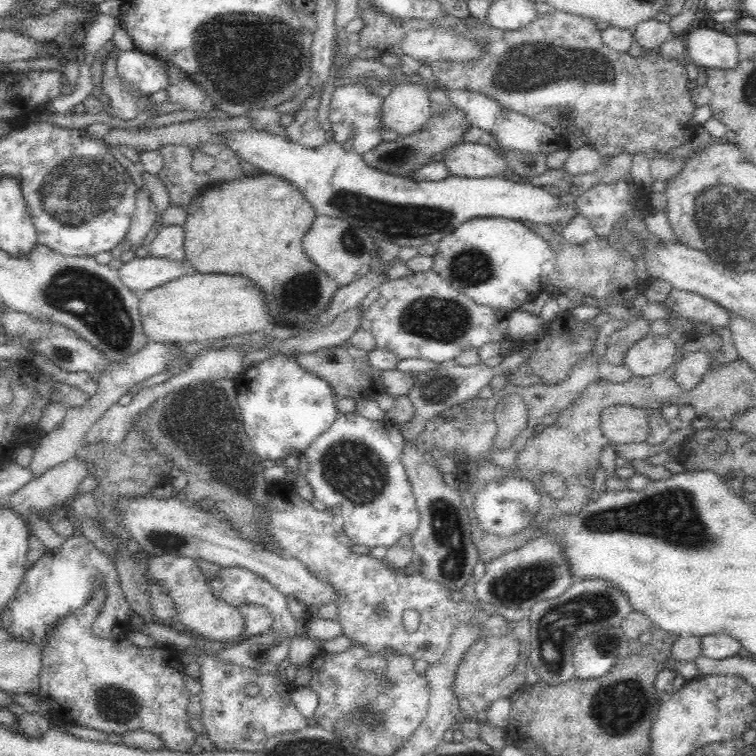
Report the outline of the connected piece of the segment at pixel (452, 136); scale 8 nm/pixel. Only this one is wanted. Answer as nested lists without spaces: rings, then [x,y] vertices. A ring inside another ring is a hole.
[[[452,108],[444,114],[434,114],[422,130],[414,132],[408,138],[398,138],[392,142],[380,142],[376,148],[372,148],[370,152],[366,152],[362,158],[370,168],[376,168],[378,172],[386,172],[392,176],[402,176],[402,178],[410,178],[416,170],[420,170],[422,166],[430,164],[434,160],[434,156],[438,152],[446,152],[452,146],[462,142],[462,134],[470,128],[472,124],[468,122],[466,114],[460,108]]]

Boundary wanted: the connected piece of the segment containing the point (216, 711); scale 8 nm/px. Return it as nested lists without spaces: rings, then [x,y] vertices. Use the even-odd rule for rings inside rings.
[[[212,656],[196,662],[202,666],[202,724],[210,736],[210,742],[214,742],[218,750],[262,754],[270,738],[284,732],[298,732],[308,726],[308,720],[298,712],[290,698],[290,686],[282,686],[278,678],[272,678],[270,674],[262,676],[252,668],[236,666],[232,662],[224,662]],[[246,686],[260,686],[258,696],[248,696]]]

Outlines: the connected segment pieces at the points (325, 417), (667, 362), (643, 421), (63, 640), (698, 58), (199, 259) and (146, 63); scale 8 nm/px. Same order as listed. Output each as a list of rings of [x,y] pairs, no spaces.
[[[276,354],[270,360],[246,368],[234,382],[238,388],[238,408],[244,432],[260,460],[284,460],[288,454],[306,452],[310,444],[338,420],[340,412],[334,410],[332,402],[336,392],[326,380],[306,372],[292,356]]]
[[[646,336],[628,348],[622,366],[626,366],[636,378],[660,374],[674,364],[676,354],[680,352],[678,346],[680,344],[670,338]]]
[[[612,406],[602,412],[600,428],[612,446],[646,442],[650,432],[650,414],[642,408]]]
[[[104,588],[96,590],[94,598],[80,608],[78,612],[72,612],[70,616],[58,620],[52,630],[46,634],[46,646],[42,654],[42,670],[40,670],[40,696],[46,704],[46,708],[64,724],[78,724],[88,726],[96,730],[104,730],[112,738],[120,738],[126,732],[142,730],[158,736],[164,742],[166,750],[190,754],[192,746],[198,740],[198,734],[190,726],[188,716],[188,702],[190,702],[190,690],[186,688],[186,674],[182,656],[174,648],[166,646],[150,646],[150,648],[138,648],[136,644],[130,644],[126,638],[98,638],[94,636],[94,620],[100,614],[104,606]]]
[[[698,28],[684,36],[686,56],[698,68],[734,70],[738,66],[736,42],[728,34],[710,28]]]
[[[252,174],[242,176],[240,180],[230,180],[222,184],[208,186],[192,204],[186,206],[186,224],[184,224],[184,250],[186,262],[190,262],[196,274],[240,274],[246,280],[254,282],[256,288],[268,290],[268,312],[276,320],[276,326],[284,328],[300,328],[306,324],[314,324],[318,316],[330,310],[330,302],[334,294],[340,290],[338,282],[334,282],[328,274],[318,270],[310,258],[306,258],[302,242],[312,222],[316,220],[316,212],[306,196],[288,180],[274,174]]]
[[[124,46],[116,58],[118,78],[128,84],[134,92],[140,94],[154,94],[166,90],[170,84],[166,80],[164,68],[158,64],[158,58],[144,54],[136,46]]]

